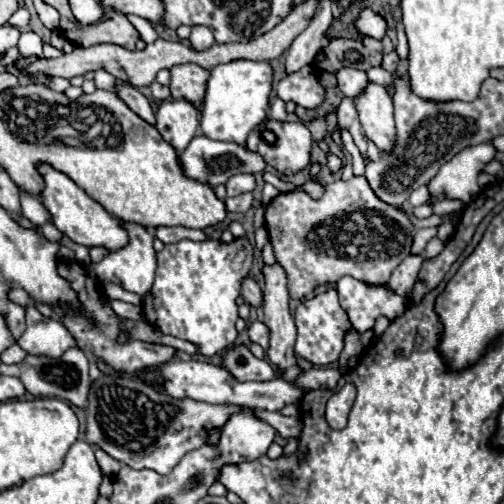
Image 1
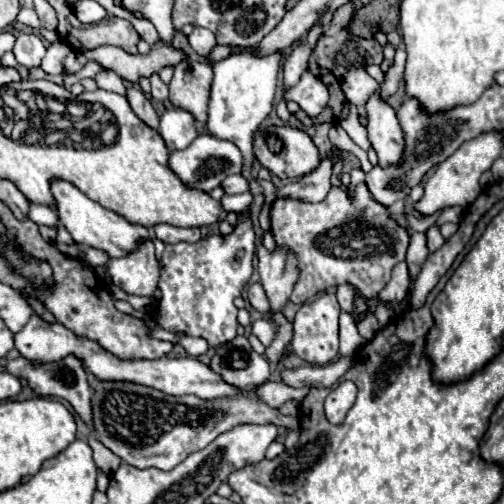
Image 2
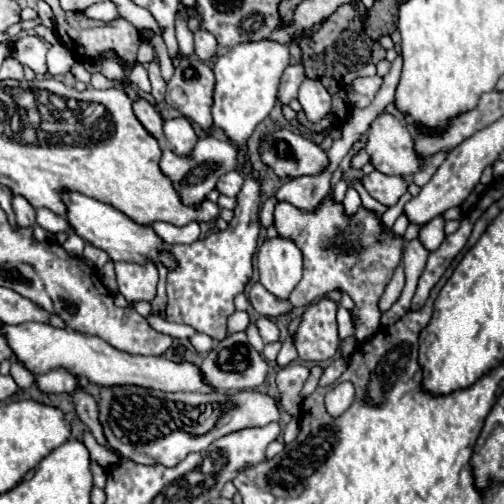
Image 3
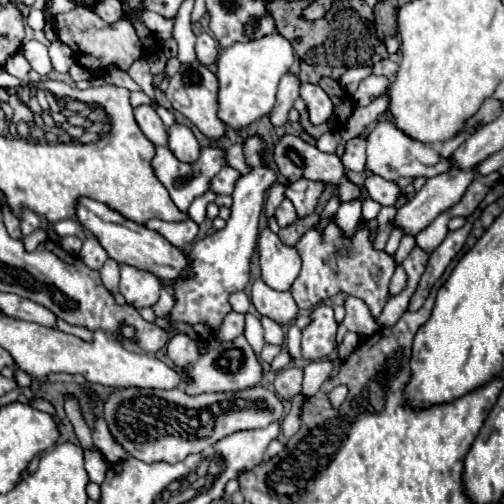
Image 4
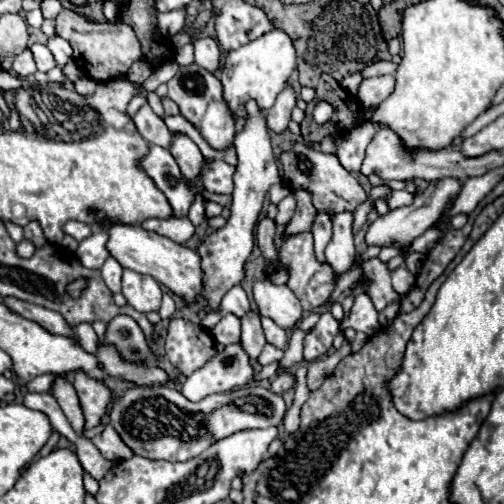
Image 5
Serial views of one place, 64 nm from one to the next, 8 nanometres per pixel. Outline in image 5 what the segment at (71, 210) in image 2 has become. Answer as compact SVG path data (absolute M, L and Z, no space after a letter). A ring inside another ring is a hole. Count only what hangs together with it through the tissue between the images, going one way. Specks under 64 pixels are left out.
M112 222L108 228L108 242L106 248L112 258L120 262L122 268L136 270L140 274L148 274L178 296L182 296L188 304L194 302L196 294L200 292L202 286L202 270L200 270L200 256L196 250L190 250L186 246L180 246L156 232L148 232L142 226L134 224L122 224L122 222Z

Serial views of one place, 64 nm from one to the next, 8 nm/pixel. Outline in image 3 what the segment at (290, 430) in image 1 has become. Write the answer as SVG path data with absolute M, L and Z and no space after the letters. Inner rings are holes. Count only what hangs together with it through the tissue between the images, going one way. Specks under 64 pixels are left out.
M102 386L98 414L106 444L116 454L136 464L162 464L166 468L176 466L192 452L206 450L214 440L230 432L280 420L278 404L268 394L166 394L140 386Z

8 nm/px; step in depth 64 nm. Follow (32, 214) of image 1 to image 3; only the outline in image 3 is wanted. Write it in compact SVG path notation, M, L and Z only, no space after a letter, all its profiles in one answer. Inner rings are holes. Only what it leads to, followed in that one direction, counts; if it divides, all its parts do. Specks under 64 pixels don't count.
M38 208L38 210L36 210L36 222L38 222L42 228L46 228L48 232L52 232L52 234L70 232L70 226L68 226L66 218L54 214L54 212L48 210L48 208Z

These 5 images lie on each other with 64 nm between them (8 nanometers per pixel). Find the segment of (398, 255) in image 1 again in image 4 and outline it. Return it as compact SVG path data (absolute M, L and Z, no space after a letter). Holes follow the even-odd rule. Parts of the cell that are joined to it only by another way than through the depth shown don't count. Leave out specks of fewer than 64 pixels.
M284 198L282 204L276 208L276 220L278 220L280 228L286 228L286 226L290 226L290 224L294 224L298 220L298 214L296 214L296 210L294 210L290 200ZM332 216L324 228L314 226L306 230L304 236L296 242L296 248L302 258L302 272L292 284L290 292L298 308L312 310L328 296L344 292L364 300L374 318L380 316L386 300L390 298L388 284L394 274L396 262L394 262L394 254L374 248L372 230L366 226L364 220L358 222L358 228L352 236L346 236Z

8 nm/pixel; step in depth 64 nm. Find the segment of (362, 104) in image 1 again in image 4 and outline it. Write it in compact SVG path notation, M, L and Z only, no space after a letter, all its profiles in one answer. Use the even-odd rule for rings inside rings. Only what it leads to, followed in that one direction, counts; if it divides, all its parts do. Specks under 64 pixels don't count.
M380 120L366 136L368 146L366 146L366 154L368 154L368 162L366 168L372 170L374 174L386 178L386 180L398 180L402 176L406 178L416 178L416 176L424 176L424 178L432 178L436 174L442 174L450 168L450 160L440 158L436 150L432 150L430 146L412 140L408 134L400 132L400 128L396 128L396 124L392 120Z

